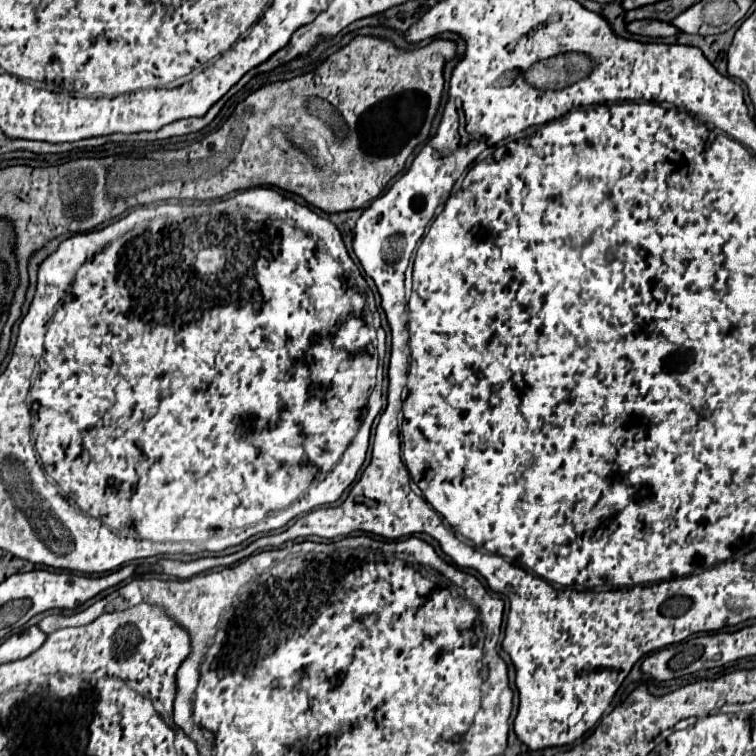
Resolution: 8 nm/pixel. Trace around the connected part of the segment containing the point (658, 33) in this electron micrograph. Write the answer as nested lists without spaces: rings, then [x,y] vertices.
[[[649,19],[627,23],[627,31],[633,33],[633,35],[645,35],[645,37],[671,37],[671,35],[677,35],[677,33],[679,33],[679,31],[677,31],[673,25],[669,25],[669,23],[649,21]]]

